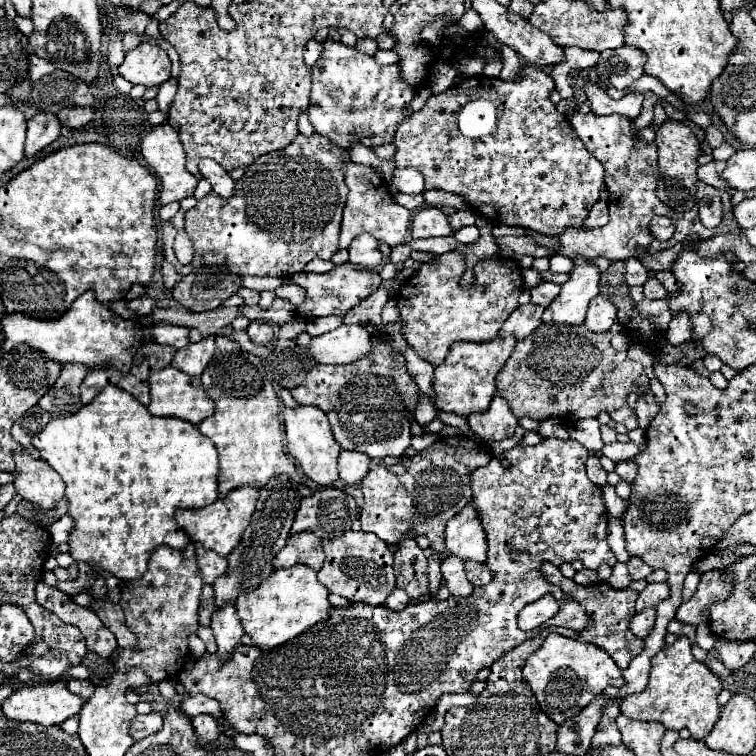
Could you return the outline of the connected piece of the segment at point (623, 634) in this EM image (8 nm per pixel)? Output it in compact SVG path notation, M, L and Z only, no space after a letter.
M543 562L543 578L555 586L559 586L565 594L573 596L573 600L577 600L589 614L591 618L591 626L587 626L583 632L579 632L579 640L583 642L591 642L591 644L599 644L599 648L603 648L605 652L609 652L609 656L617 662L617 666L621 666L623 670L629 666L629 662L641 652L643 648L643 640L637 638L635 634L631 634L629 630L629 620L633 614L633 604L635 604L635 594L629 588L617 590L613 586L609 586L607 582L599 582L593 586L581 586L575 580L569 580L561 574L561 570L557 566L553 566L551 562Z

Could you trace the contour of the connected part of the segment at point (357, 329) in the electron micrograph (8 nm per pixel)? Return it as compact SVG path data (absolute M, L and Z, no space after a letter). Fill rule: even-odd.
M341 324L339 328L315 336L309 352L317 364L347 364L371 352L371 334L361 324Z

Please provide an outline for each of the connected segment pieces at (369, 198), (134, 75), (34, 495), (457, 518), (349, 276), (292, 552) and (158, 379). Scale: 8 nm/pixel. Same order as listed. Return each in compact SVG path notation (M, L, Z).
M349 160L343 164L343 172L345 172L345 184L349 188L349 194L347 194L347 202L343 208L339 248L349 248L351 240L363 232L369 232L371 236L387 242L389 246L401 244L407 234L407 226L411 222L411 212L401 208L393 200L393 196L387 194L387 184L373 166L363 166L363 164Z
M141 42L125 54L125 62L119 66L119 74L131 84L159 86L169 80L171 60L163 48L151 42Z
M27 452L15 456L15 490L23 500L39 504L43 510L53 510L65 496L65 482L45 460L35 460Z
M467 504L461 512L457 512L445 528L445 548L449 556L457 556L461 560L485 562L487 538L483 526L477 520L473 504Z
M347 264L335 266L327 274L313 274L313 272L301 272L295 282L301 282L301 286L307 290L307 298L297 308L299 318L319 318L319 316L341 316L353 306L357 306L363 298L373 294L381 286L381 276L377 270L365 270L365 268L355 268Z
M299 532L289 536L287 546L275 556L273 568L279 570L295 564L307 564L319 570L323 566L323 560L325 560L325 554L321 548L321 540L311 532Z
M167 366L163 370L155 370L149 376L149 388L151 388L151 404L147 410L153 416L177 416L181 420L189 420L191 424L199 424L201 420L209 418L213 414L213 400L205 394L201 378L189 376L173 366Z

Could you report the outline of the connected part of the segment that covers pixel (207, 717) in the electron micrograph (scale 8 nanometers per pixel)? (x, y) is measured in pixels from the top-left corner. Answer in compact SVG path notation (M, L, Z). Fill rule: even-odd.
M199 714L193 718L195 732L205 740L205 742L215 742L219 736L219 726L211 714Z

